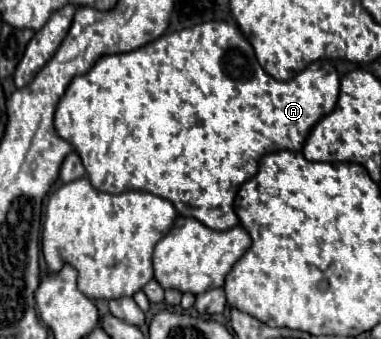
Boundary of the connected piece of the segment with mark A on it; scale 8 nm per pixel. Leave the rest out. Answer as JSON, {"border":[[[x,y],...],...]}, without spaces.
{"border":[[[208,21],[208,23],[200,23],[194,27],[182,29],[182,31],[164,33],[162,37],[154,39],[152,43],[148,43],[140,49],[128,51],[128,53],[102,55],[92,65],[92,69],[88,73],[78,75],[70,81],[66,93],[62,95],[62,99],[58,103],[54,123],[56,123],[58,135],[62,139],[66,139],[74,147],[74,151],[82,157],[88,179],[98,191],[106,191],[106,193],[124,193],[124,191],[132,191],[132,189],[148,191],[148,193],[154,193],[158,197],[168,199],[178,209],[178,213],[182,217],[194,217],[210,229],[226,231],[226,229],[238,225],[238,215],[234,211],[234,197],[240,191],[242,183],[246,183],[250,177],[254,177],[258,173],[258,159],[266,151],[272,151],[272,149],[274,151],[282,151],[282,149],[302,151],[304,141],[310,135],[314,123],[318,123],[318,119],[322,119],[326,113],[334,111],[334,107],[338,103],[338,91],[340,91],[340,75],[330,59],[320,59],[320,61],[310,63],[304,71],[300,71],[290,81],[276,81],[260,67],[250,41],[244,37],[242,29],[234,21]]]}

